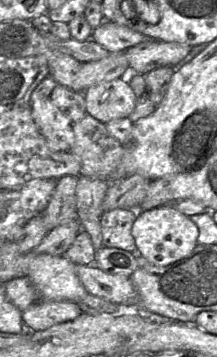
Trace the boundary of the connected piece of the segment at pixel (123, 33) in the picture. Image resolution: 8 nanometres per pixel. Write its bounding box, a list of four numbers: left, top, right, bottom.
[91,20,149,52]

